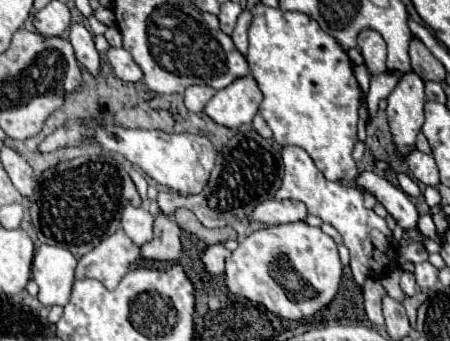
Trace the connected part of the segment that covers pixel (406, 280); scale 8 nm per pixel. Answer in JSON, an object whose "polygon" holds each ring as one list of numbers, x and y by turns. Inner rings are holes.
{"polygon":[[404,271,404,273,400,275,400,289,402,289,402,293,404,293,406,297,412,297,412,295,418,293,418,285,416,285,416,279,414,279,412,273]]}

